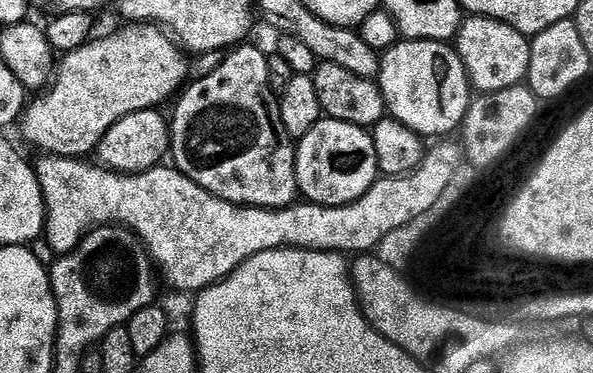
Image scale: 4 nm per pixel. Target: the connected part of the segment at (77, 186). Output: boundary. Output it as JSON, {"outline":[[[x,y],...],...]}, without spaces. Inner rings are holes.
{"outline":[[[48,154],[36,161],[35,171],[45,203],[45,231],[43,240],[57,256],[65,256],[88,232],[102,226],[120,226],[136,234],[145,245],[152,263],[161,270],[172,289],[194,293],[220,281],[213,276],[213,200],[215,195],[203,190],[198,183],[191,182],[175,166],[158,166],[146,172],[126,174],[112,171],[100,163],[72,156],[50,156]]]}

